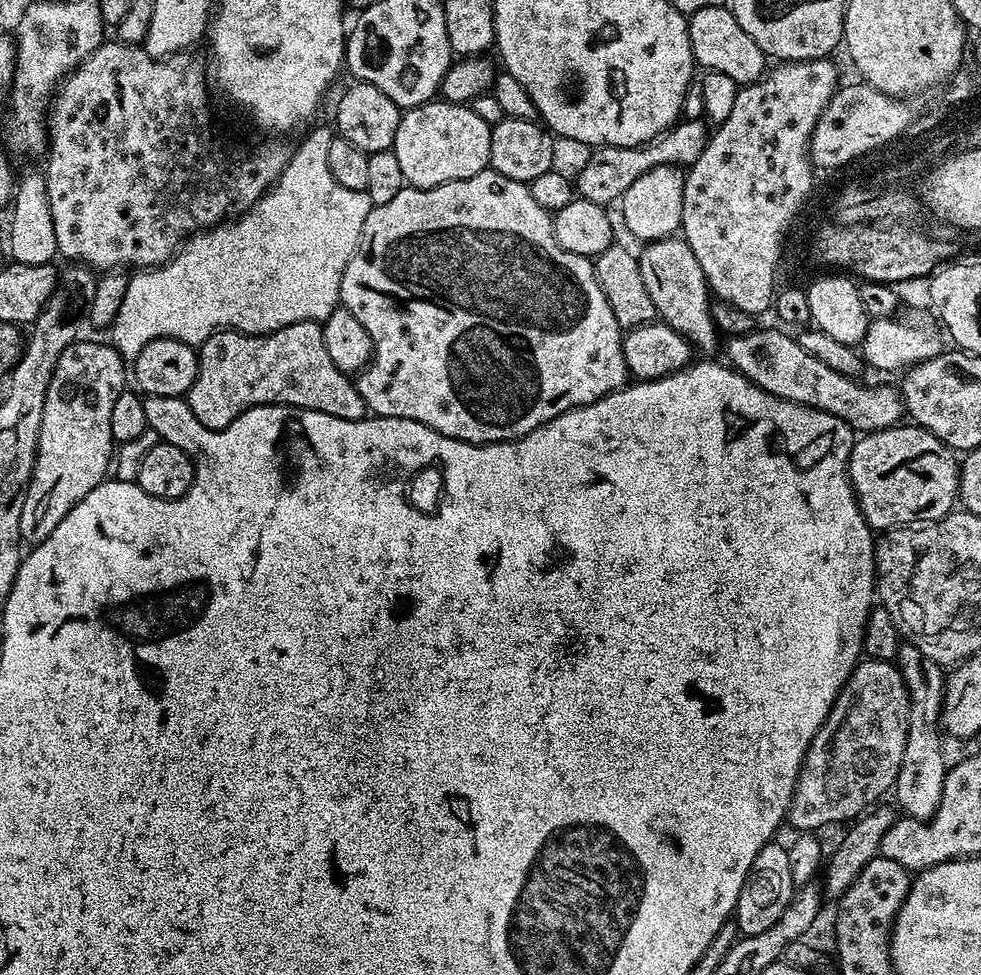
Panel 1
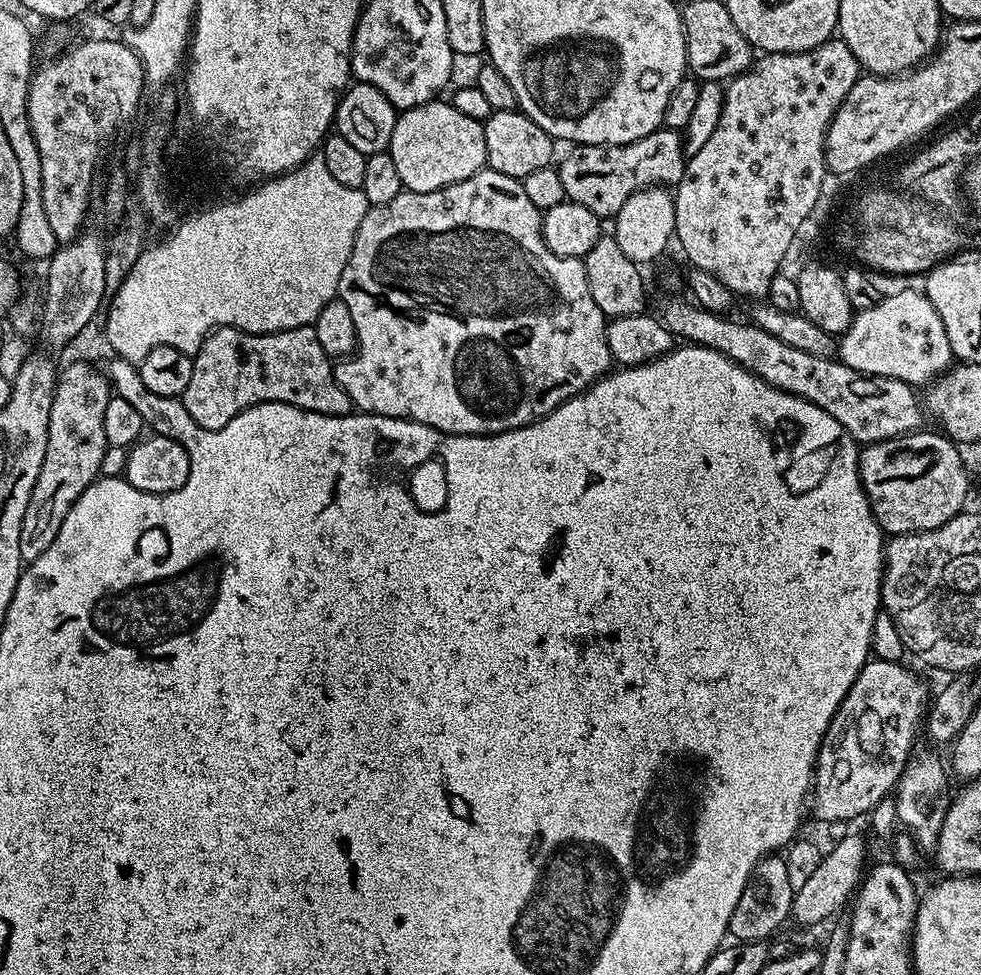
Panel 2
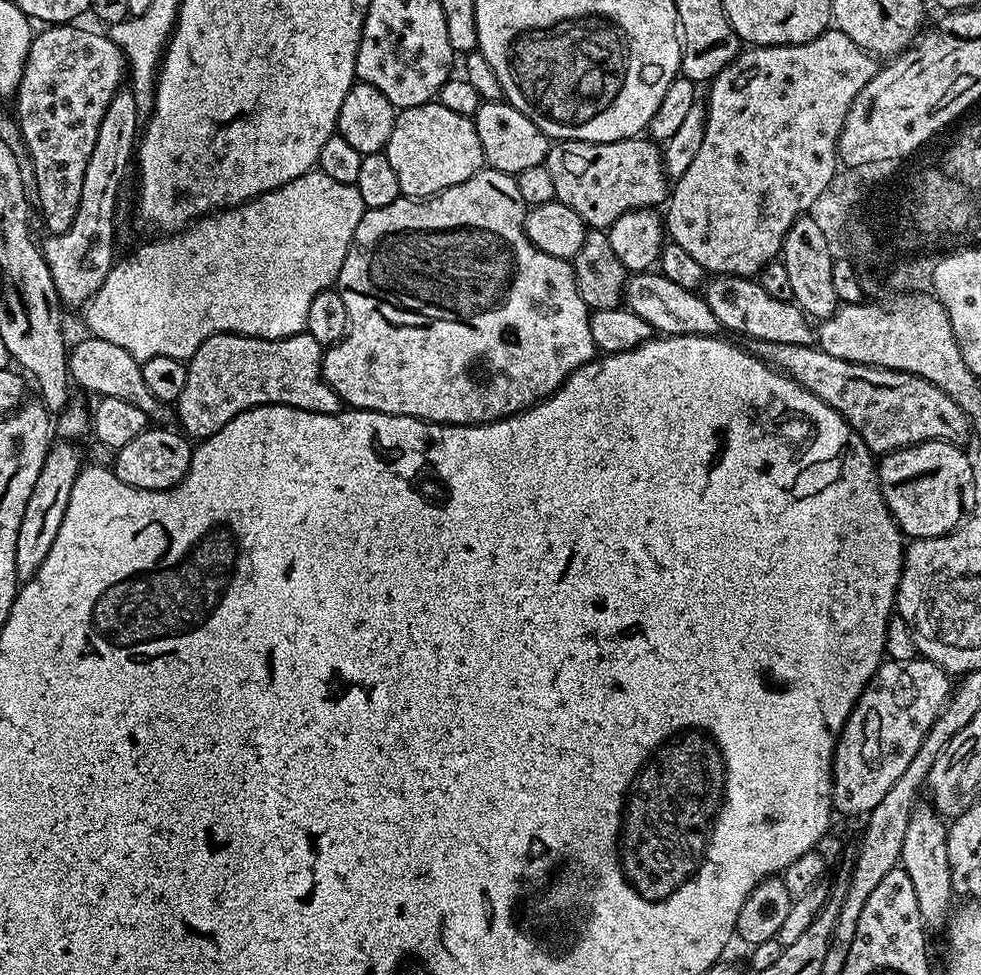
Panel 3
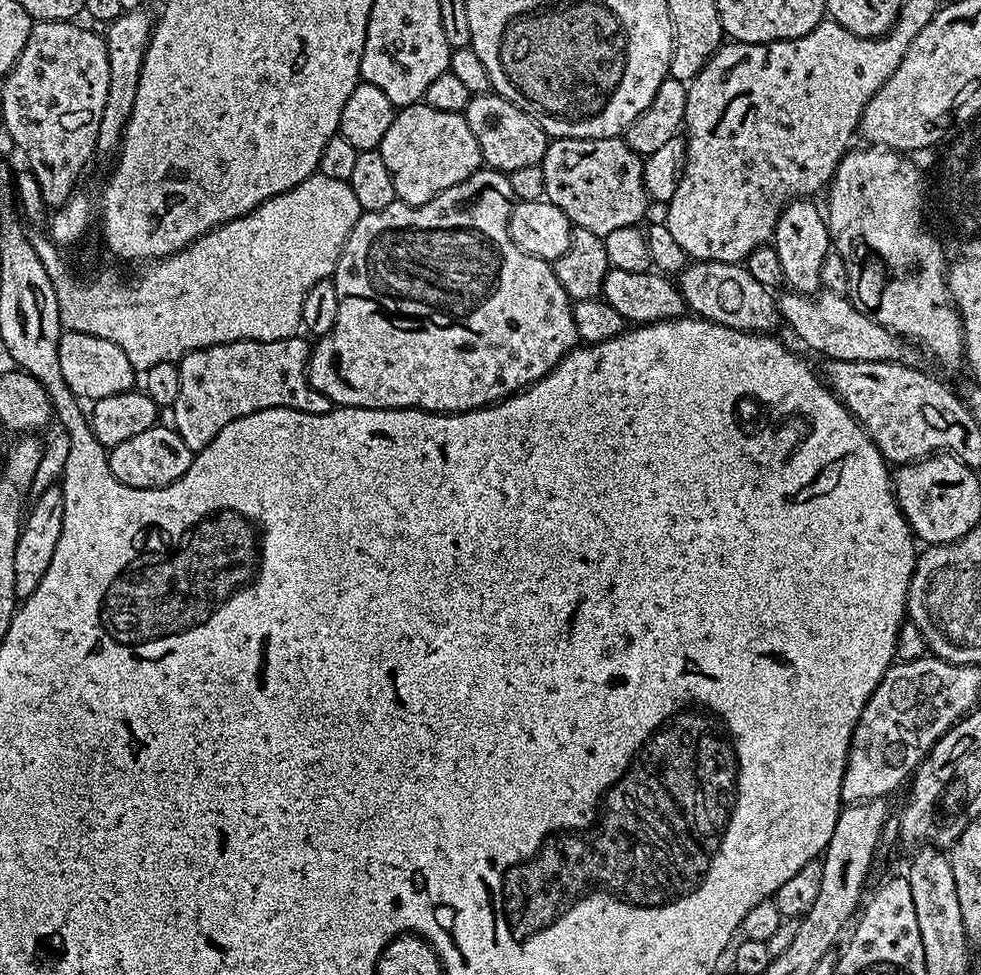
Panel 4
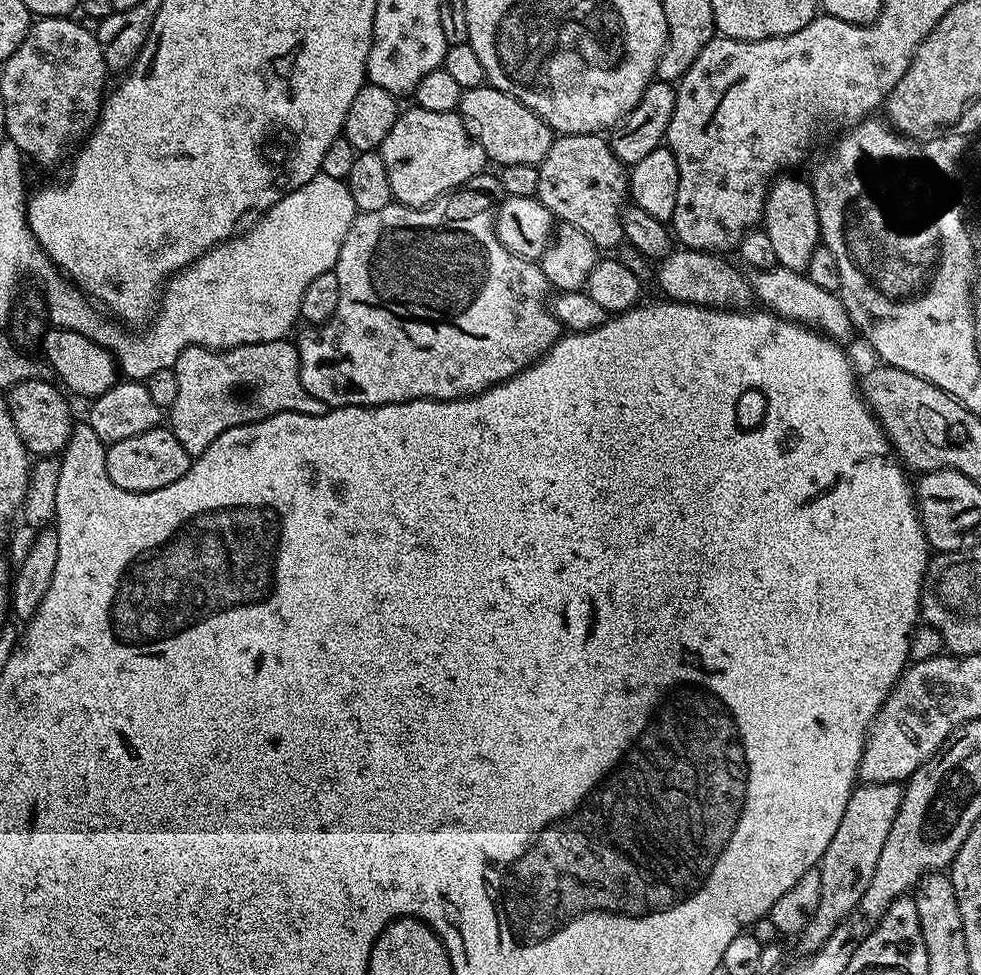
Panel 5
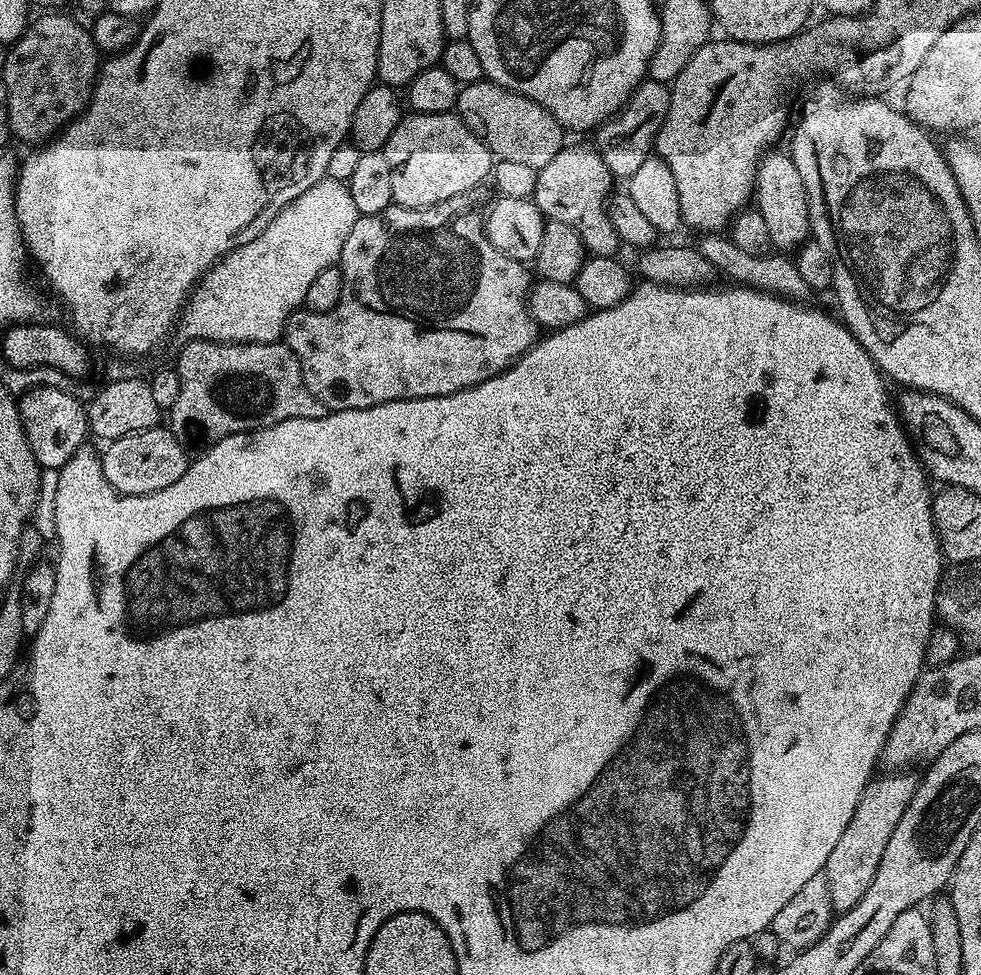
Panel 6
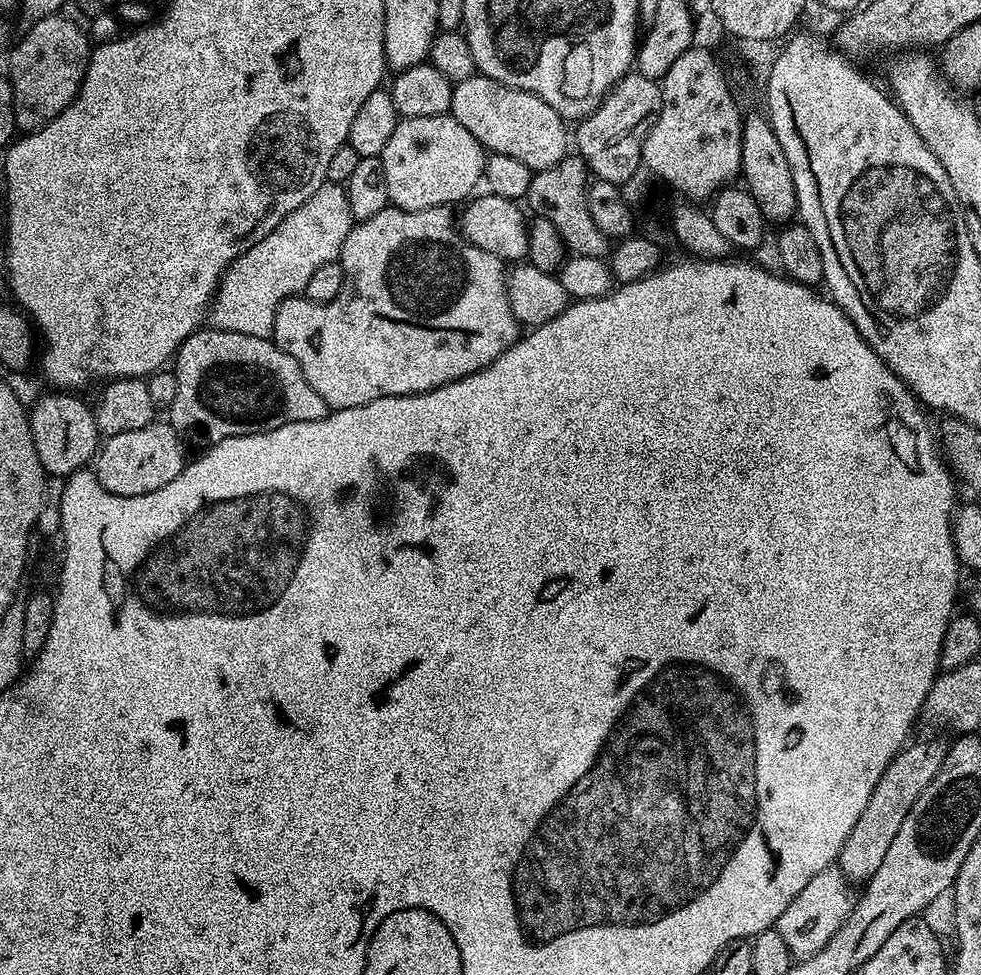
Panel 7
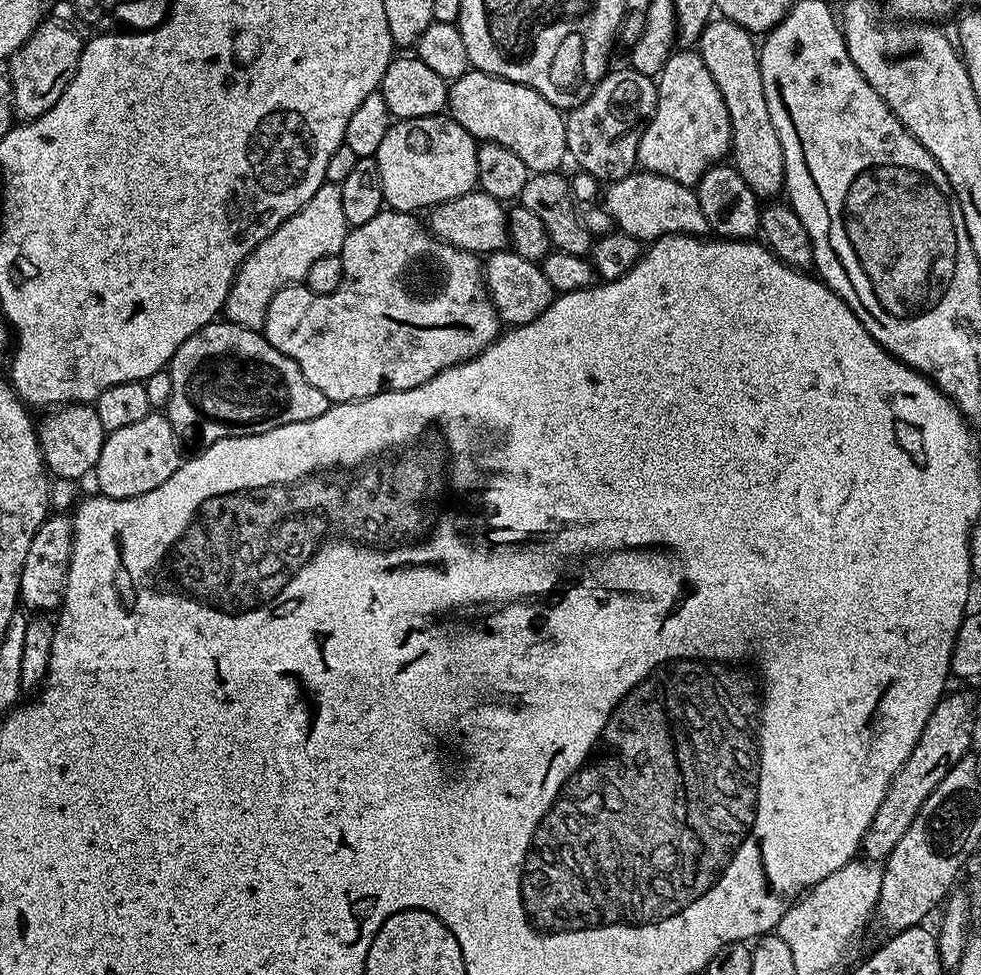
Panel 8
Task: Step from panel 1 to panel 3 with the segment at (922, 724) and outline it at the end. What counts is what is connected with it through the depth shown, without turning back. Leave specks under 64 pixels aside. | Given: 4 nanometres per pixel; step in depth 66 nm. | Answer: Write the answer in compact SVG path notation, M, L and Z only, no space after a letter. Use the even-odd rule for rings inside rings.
M931 803L916 804L908 816L908 825L904 828L904 841L900 844L899 863L910 874L910 882L914 882L914 895L918 898L918 910L922 910L925 925L943 925L953 907L954 893L950 862L946 854L948 841L948 824Z

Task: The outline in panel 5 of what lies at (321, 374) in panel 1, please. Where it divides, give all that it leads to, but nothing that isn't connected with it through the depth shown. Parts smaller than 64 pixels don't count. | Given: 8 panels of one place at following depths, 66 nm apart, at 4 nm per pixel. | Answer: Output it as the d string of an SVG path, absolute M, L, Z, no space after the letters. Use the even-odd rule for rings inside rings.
M291 339L271 340L265 344L243 344L237 348L209 350L189 346L182 350L174 365L176 397L170 409L172 433L182 442L189 457L195 458L207 450L226 430L234 426L265 420L279 412L301 412L307 416L320 416L326 406L302 386L300 377L300 349Z

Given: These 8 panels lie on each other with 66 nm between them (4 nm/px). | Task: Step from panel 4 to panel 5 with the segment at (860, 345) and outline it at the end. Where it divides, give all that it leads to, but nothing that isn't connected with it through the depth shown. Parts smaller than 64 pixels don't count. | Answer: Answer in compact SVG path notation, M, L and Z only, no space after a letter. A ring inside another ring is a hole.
M775 266L757 268L751 274L753 276L750 276L750 284L755 295L757 292L769 304L765 305L775 315L783 316L786 320L795 320L805 326L819 326L837 342L844 342L848 335L853 334L852 319L848 317L848 312L840 301L839 295L835 291L828 291L822 286L815 285L806 278L803 271Z

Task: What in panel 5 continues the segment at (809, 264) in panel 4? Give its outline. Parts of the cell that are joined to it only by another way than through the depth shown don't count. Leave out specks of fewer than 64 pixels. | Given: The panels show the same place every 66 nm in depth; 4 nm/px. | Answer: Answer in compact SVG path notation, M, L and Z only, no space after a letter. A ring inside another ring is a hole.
M788 174L777 175L766 188L762 213L762 225L768 235L766 244L772 248L781 267L804 270L821 243L816 203L811 183L807 179L799 180L796 176L784 175Z

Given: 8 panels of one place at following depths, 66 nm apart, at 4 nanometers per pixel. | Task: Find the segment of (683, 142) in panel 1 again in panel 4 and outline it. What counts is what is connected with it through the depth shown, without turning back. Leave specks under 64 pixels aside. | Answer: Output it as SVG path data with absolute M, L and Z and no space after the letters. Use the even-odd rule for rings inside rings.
M556 138L551 141L542 161L544 170L544 194L572 220L577 228L585 228L605 237L623 227L639 225L640 219L648 212L650 197L644 188L644 160L640 153L628 145L627 139L610 138Z

